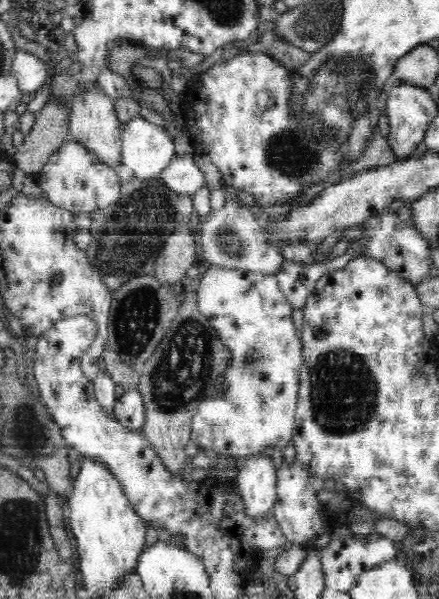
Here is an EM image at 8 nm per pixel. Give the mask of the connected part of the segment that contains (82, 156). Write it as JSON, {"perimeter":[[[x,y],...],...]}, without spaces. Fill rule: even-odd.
{"perimeter":[[[66,139],[37,173],[39,187],[52,205],[71,213],[92,213],[111,206],[121,199],[121,182],[118,173],[81,142]]]}

